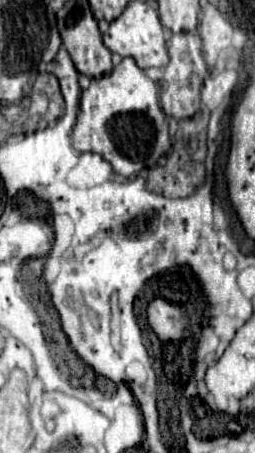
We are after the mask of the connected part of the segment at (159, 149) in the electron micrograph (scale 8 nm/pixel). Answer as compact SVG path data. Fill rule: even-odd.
M125 57L119 65L115 65L109 75L91 79L91 85L81 93L81 107L77 123L73 127L73 147L77 151L91 151L103 155L103 159L113 165L113 171L123 177L141 173L149 163L155 163L169 149L169 125L159 105L157 87L145 75L145 71L135 65L131 57Z

